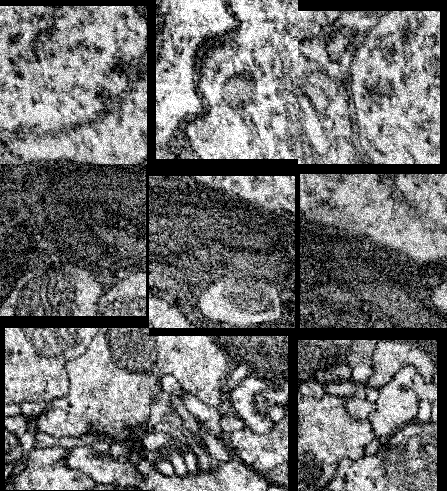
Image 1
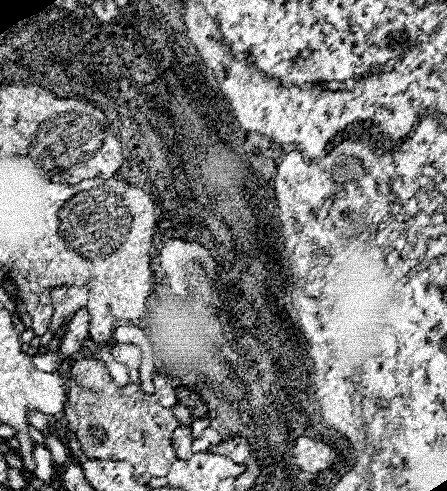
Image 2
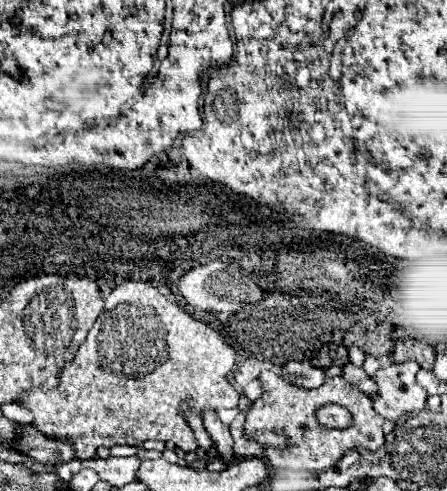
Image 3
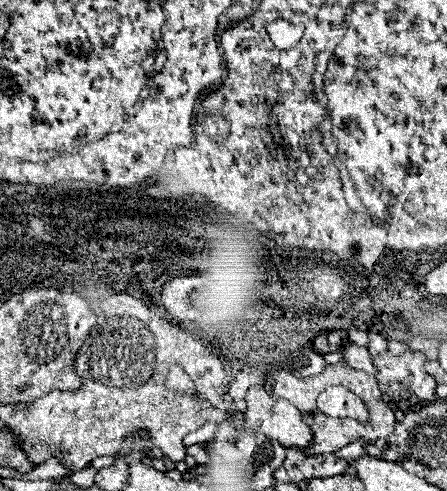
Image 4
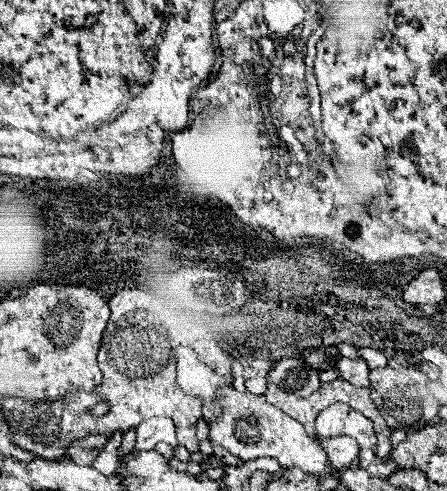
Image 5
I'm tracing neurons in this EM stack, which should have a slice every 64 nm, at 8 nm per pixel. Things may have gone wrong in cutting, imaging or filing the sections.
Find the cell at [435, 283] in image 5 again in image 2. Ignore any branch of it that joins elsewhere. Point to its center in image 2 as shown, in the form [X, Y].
[313, 457]

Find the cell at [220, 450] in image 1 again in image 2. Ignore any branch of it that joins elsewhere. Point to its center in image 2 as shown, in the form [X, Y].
[49, 362]

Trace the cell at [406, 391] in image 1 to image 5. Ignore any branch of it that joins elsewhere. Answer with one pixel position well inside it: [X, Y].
[402, 394]

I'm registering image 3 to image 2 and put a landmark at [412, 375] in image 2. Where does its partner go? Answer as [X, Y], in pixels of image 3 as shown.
[435, 159]

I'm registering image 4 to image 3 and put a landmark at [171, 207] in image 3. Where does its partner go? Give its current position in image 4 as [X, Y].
[163, 220]

